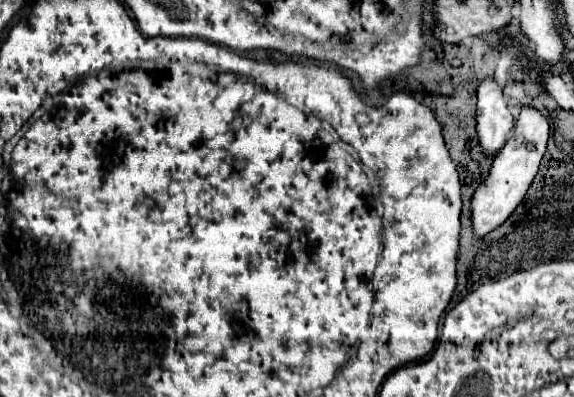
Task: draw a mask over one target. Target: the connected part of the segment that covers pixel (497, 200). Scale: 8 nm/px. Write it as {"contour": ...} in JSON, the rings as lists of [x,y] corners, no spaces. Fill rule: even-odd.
{"contour":[[[522,106],[512,136],[508,138],[506,146],[500,150],[500,154],[494,158],[494,164],[490,168],[490,176],[484,180],[484,184],[478,186],[478,190],[472,196],[472,226],[474,234],[478,238],[486,236],[494,228],[498,228],[522,202],[526,190],[530,188],[540,160],[546,152],[548,142],[548,120],[542,112],[538,112],[532,106]]]}

